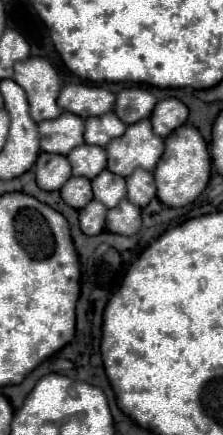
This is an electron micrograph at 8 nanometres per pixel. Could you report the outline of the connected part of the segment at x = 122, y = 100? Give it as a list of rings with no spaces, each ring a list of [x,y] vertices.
[[[125,87],[119,95],[117,95],[117,103],[115,103],[115,113],[119,115],[119,119],[127,125],[147,119],[151,115],[151,109],[155,107],[157,99],[141,89],[141,87]]]

